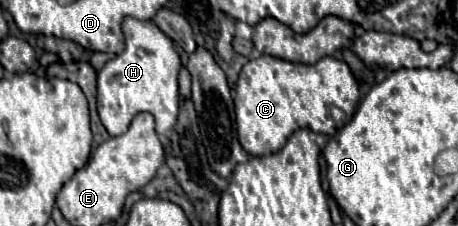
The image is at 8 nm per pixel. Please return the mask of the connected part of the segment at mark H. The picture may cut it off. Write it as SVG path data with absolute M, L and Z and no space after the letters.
M123 18L125 50L105 64L97 74L97 112L111 136L127 132L131 120L139 112L155 116L157 134L165 134L177 122L179 112L179 86L177 74L181 58L171 38L167 38L155 24L137 18Z

